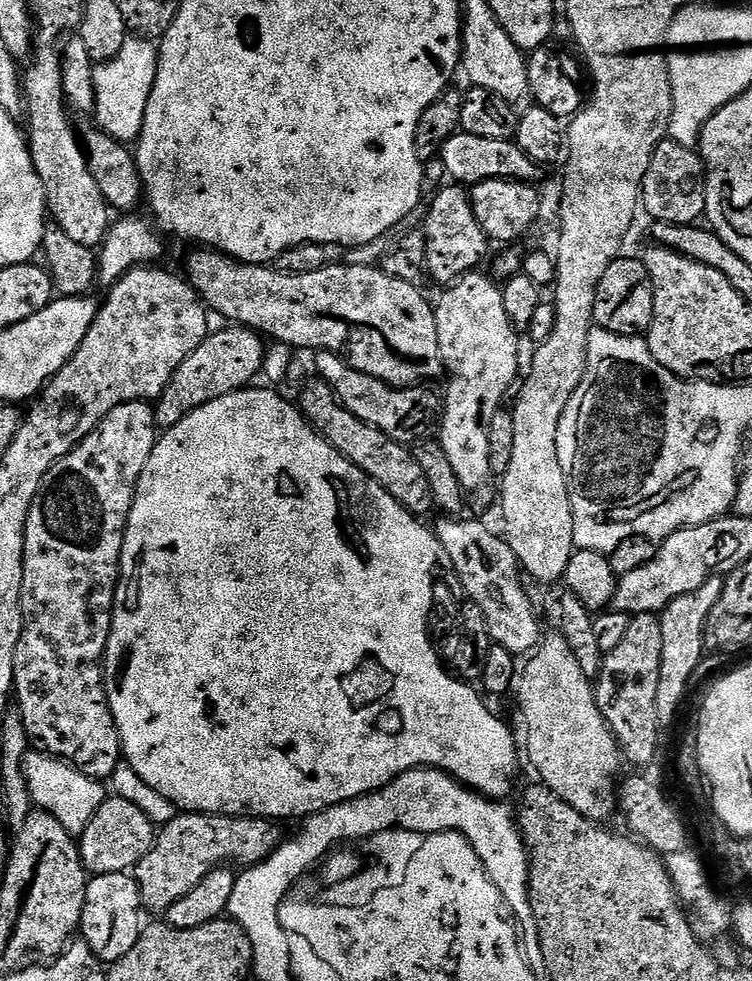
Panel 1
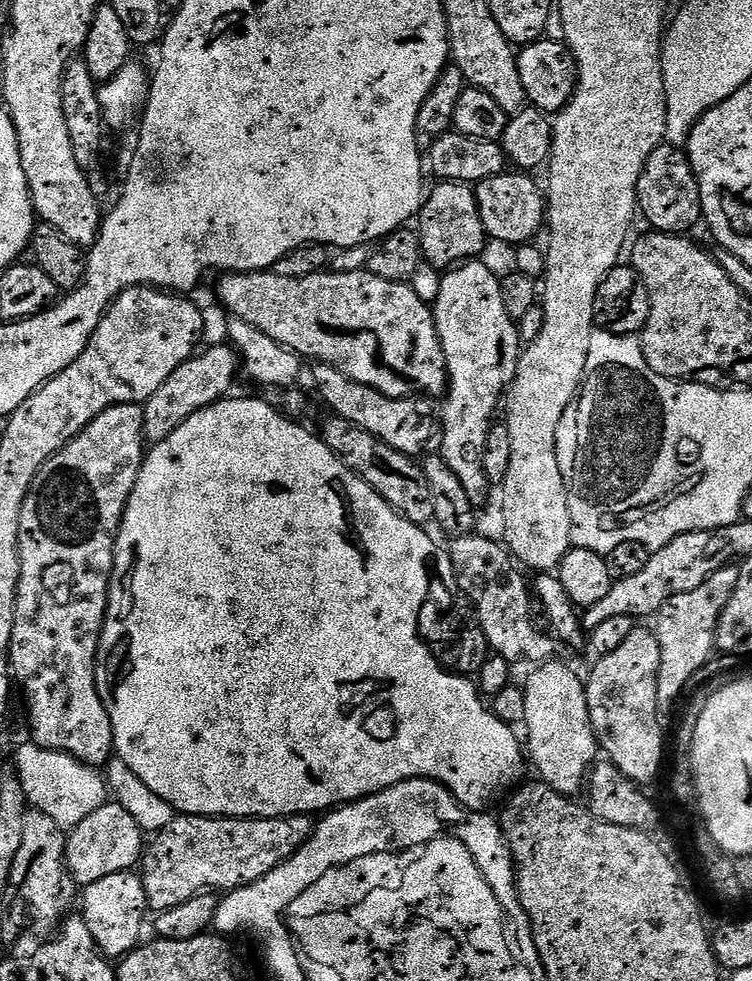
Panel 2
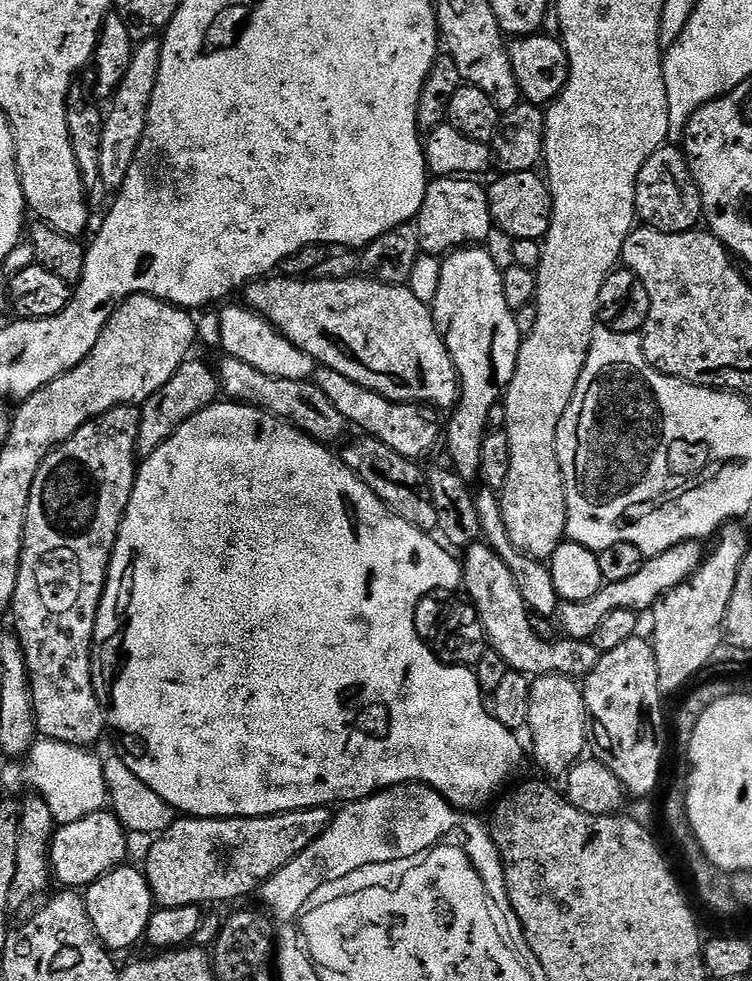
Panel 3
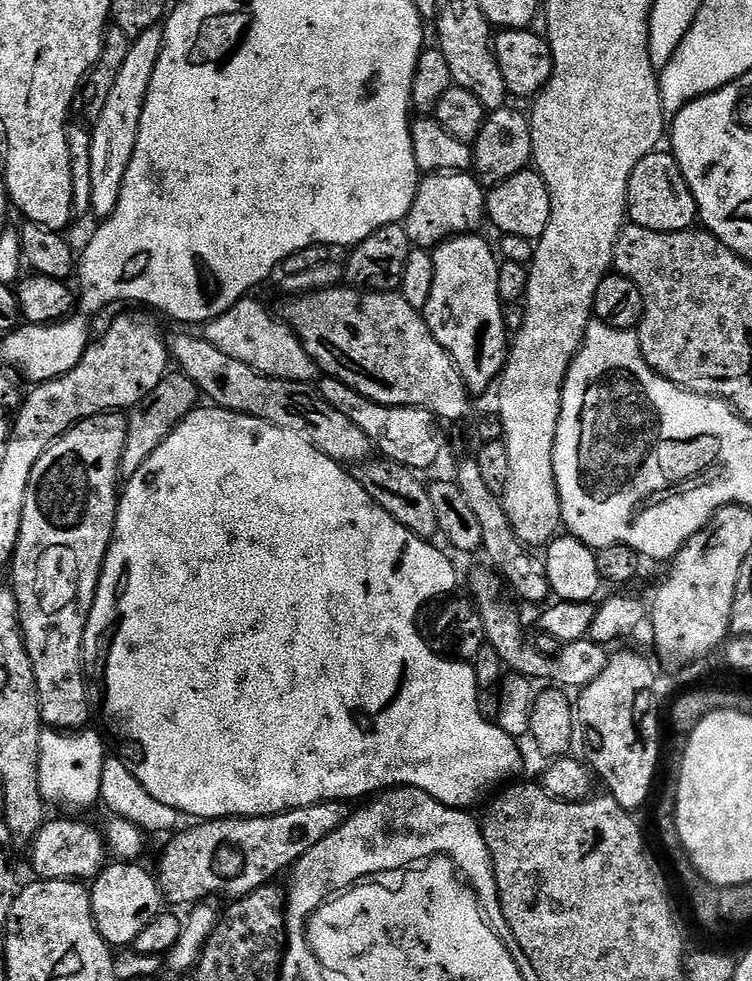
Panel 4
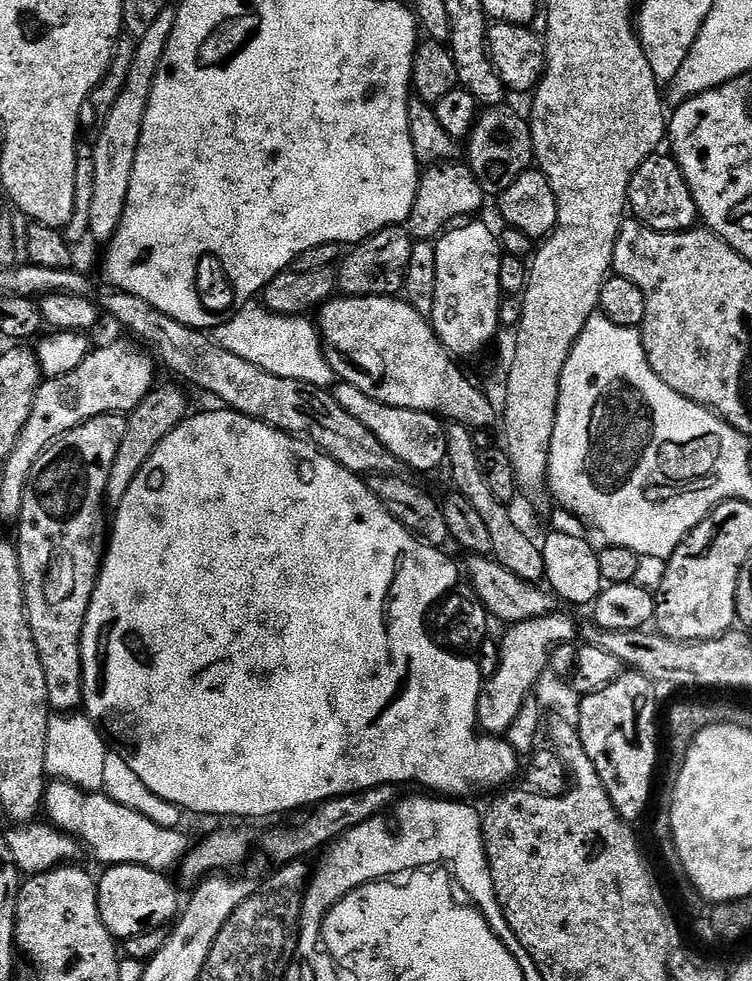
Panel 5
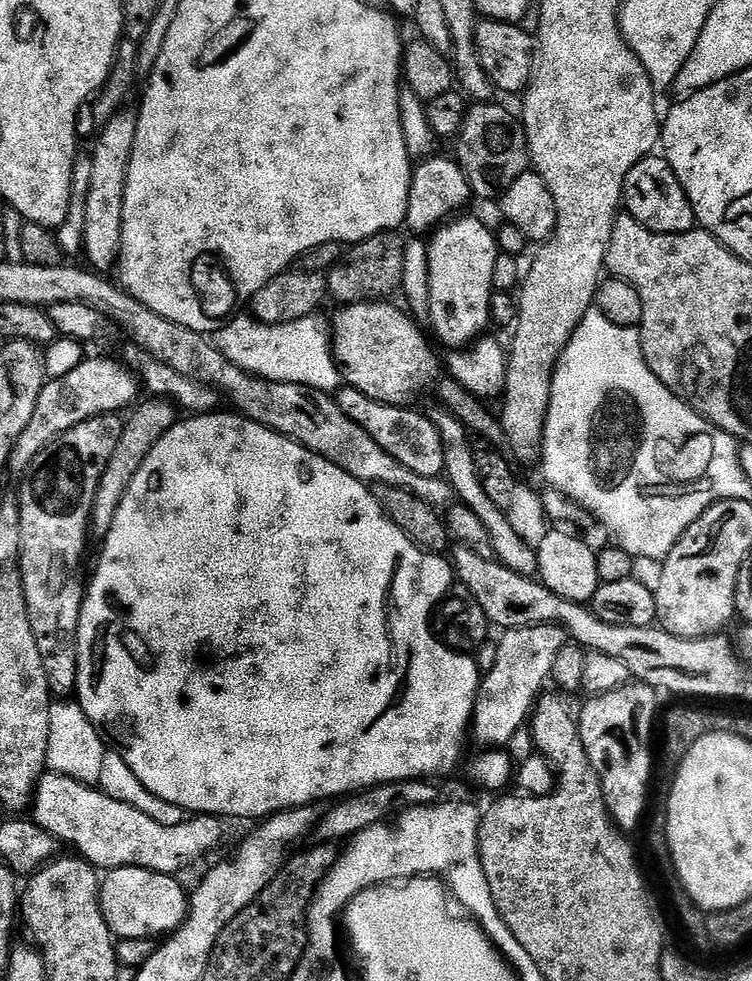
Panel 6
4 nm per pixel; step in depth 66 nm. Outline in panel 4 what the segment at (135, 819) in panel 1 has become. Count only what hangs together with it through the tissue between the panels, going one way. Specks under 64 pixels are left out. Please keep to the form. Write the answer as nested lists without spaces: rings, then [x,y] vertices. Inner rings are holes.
[[[45,819],[30,845],[32,868],[41,880],[91,881],[104,871],[110,860],[108,842],[99,827],[84,820]]]

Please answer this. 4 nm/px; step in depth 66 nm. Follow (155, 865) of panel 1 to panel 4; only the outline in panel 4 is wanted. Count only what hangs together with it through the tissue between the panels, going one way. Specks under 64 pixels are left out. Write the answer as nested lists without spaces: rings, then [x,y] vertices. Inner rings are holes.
[[[327,800],[324,804],[315,804],[314,806],[306,806],[305,808],[295,808],[289,812],[279,812],[276,816],[253,816],[251,818],[229,818],[226,820],[205,820],[203,822],[193,823],[193,828],[177,831],[171,837],[172,840],[164,848],[164,853],[160,856],[160,872],[158,871],[158,883],[163,899],[168,900],[172,904],[188,904],[187,906],[195,906],[201,902],[207,901],[209,898],[216,898],[219,892],[225,892],[228,898],[239,898],[250,894],[254,890],[258,890],[264,884],[273,883],[277,879],[279,872],[287,873],[289,869],[295,865],[296,861],[301,860],[307,852],[314,850],[314,846],[318,846],[318,842],[322,842],[322,838],[326,838],[330,834],[334,834],[334,830],[338,830],[338,826],[342,826],[342,822],[346,822],[354,811],[351,803],[342,800]]]

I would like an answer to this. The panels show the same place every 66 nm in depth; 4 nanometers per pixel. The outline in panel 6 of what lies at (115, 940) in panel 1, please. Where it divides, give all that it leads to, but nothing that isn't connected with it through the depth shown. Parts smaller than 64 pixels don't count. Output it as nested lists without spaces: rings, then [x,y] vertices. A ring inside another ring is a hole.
[[[113,868],[100,886],[100,909],[113,937],[164,938],[176,931],[188,917],[190,896],[175,875],[145,868]]]

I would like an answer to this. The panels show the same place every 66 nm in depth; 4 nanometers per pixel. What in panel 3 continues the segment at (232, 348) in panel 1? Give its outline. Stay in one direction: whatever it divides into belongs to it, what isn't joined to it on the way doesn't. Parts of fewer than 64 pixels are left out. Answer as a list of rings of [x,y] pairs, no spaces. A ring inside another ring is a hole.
[[[189,358],[184,365],[166,382],[166,386],[160,393],[145,400],[139,405],[140,429],[138,430],[138,442],[136,451],[141,457],[154,454],[158,446],[162,446],[186,421],[194,414],[198,414],[204,408],[217,403],[221,395],[220,382],[215,371],[212,372],[200,360]]]

